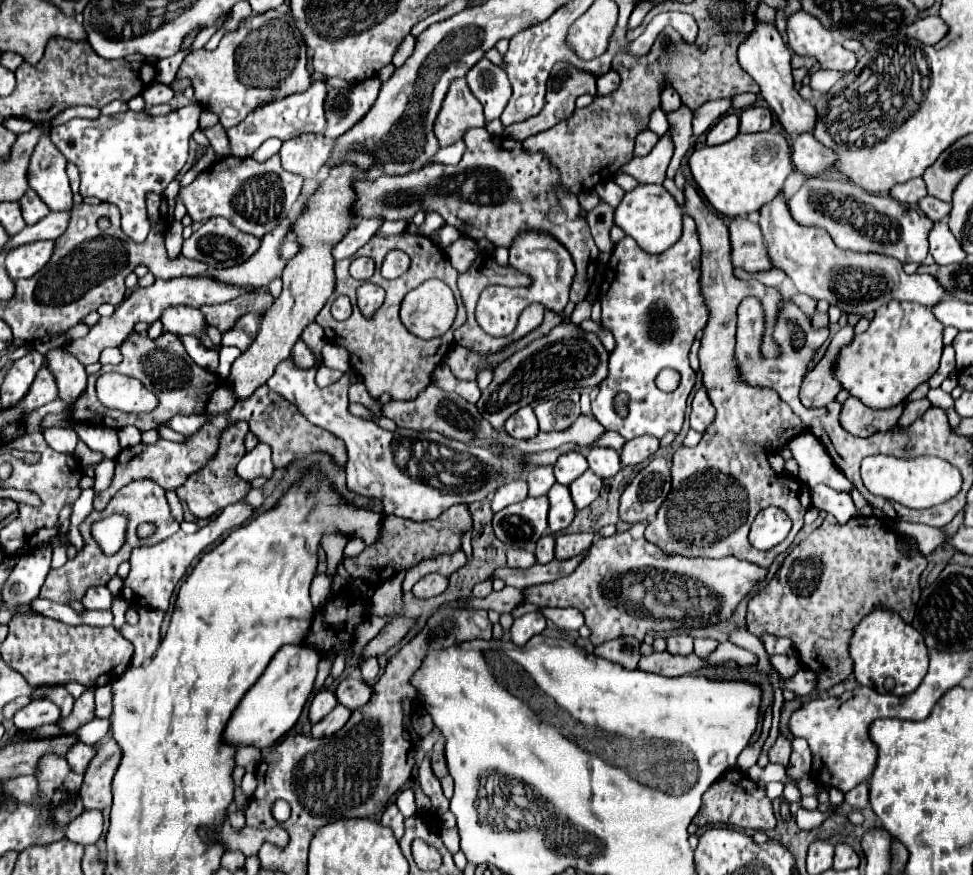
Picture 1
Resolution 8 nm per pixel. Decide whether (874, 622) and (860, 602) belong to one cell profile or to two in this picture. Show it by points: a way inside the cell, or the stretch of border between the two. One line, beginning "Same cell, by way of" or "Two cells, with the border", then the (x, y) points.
Two cells, with the border (850, 654), (849, 643), (855, 627), (858, 625), (858, 622), (862, 621), (862, 618), (865, 618), (879, 605), (898, 612), (908, 624), (911, 624)

